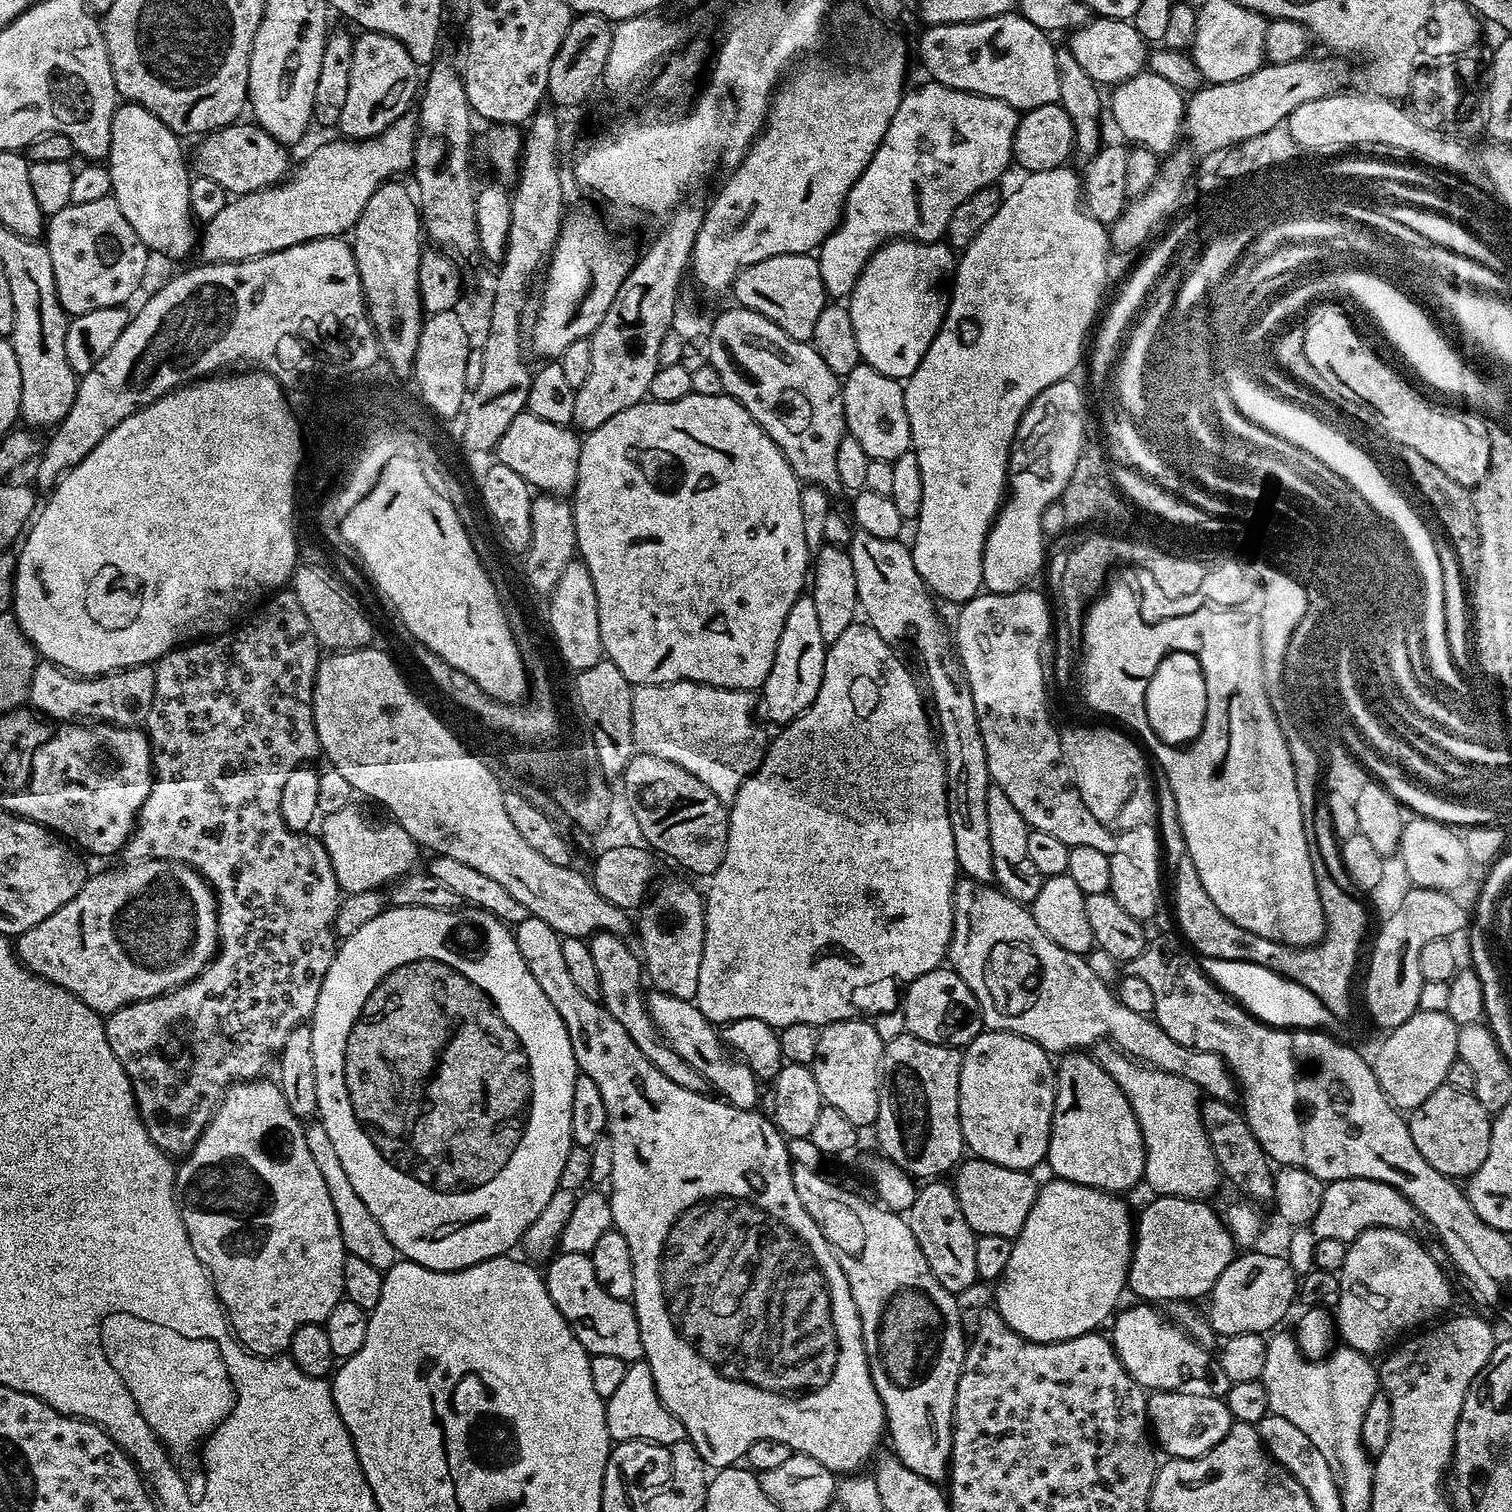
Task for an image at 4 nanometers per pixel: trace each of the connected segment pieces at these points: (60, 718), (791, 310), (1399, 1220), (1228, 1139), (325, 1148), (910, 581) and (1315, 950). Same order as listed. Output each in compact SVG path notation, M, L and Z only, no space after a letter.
M41 659L34 666L27 699L37 713L45 712L56 722L99 722L117 728L135 728L143 725L154 702L155 667L140 664L136 668L121 668L91 678L74 678L57 664Z
M799 252L798 254L778 254L754 266L746 266L732 281L731 295L736 295L735 303L742 308L749 308L774 322L790 338L811 341L818 314L822 314L824 305L829 303L828 291L822 282L820 261L815 255Z
M1346 1178L1345 1180L1329 1180L1325 1183L1322 1194L1322 1206L1318 1206L1318 1214L1314 1214L1312 1223L1300 1226L1288 1240L1286 1259L1289 1266L1297 1274L1311 1272L1312 1255L1316 1241L1322 1238L1338 1238L1351 1242L1358 1238L1367 1228L1393 1228L1399 1232L1411 1233L1412 1228L1422 1224L1420 1212L1394 1186L1386 1182L1378 1182L1370 1178Z
M1208 1098L1201 1103L1200 1117L1210 1138L1214 1158L1220 1164L1223 1179L1227 1183L1229 1180L1244 1195L1241 1197L1260 1206L1264 1206L1264 1203L1267 1205L1274 1194L1276 1172L1272 1161L1262 1150L1258 1138L1254 1138L1254 1130L1250 1130L1243 1111L1235 1103Z
M319 1122L313 1124L305 1129L304 1137L317 1169L321 1171L326 1190L330 1193L330 1200L338 1217L339 1233L342 1234L345 1251L351 1256L362 1258L364 1262L369 1262L376 1269L385 1272L397 1263L396 1248L386 1238L385 1231L379 1226L370 1210L366 1210L366 1204L362 1198L358 1198L354 1186L350 1186L346 1170L342 1170L342 1162L339 1161L338 1154L334 1154L334 1146L331 1145L330 1136L326 1134L323 1124Z
M861 531L853 535L850 551L854 578L858 582L859 607L863 615L864 612L868 615L865 616L867 623L878 630L885 642L891 646L909 644L924 667L936 706L934 716L938 723L938 740L942 745L944 772L948 776L948 813L950 828L954 830L956 866L965 877L992 884L996 874L994 853L990 850L990 821L986 814L990 781L986 746L982 742L974 698L954 651L949 625L947 628L940 621L936 613L937 601L934 596L932 601L929 585L925 584L914 566L911 547L902 541L900 538L879 540Z
M1304 780L1304 784L1300 784L1298 806L1304 804L1302 830L1307 845L1306 854L1312 867L1314 886L1320 899L1324 938L1320 943L1299 949L1295 953L1297 974L1295 973L1294 979L1306 990L1310 990L1334 1015L1344 1018L1352 1008L1352 996L1348 991L1352 988L1352 975L1356 972L1356 963L1360 960L1360 943L1363 942L1364 931L1368 928L1368 916L1364 913L1363 906L1351 896L1353 893L1345 885L1330 878L1330 870L1326 870L1326 862L1322 862L1322 854L1318 854L1314 838L1314 806L1317 802L1317 791L1312 788L1312 784L1308 784L1308 780Z

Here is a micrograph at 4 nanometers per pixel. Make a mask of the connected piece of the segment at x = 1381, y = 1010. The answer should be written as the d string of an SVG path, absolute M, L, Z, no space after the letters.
M1415 886L1407 890L1400 904L1383 922L1374 940L1366 972L1366 1008L1384 1032L1392 1031L1419 1011L1419 991L1424 985L1418 963L1422 946L1426 946L1426 942L1455 937L1455 932L1463 933L1470 924L1469 909L1467 912L1455 900L1455 895Z

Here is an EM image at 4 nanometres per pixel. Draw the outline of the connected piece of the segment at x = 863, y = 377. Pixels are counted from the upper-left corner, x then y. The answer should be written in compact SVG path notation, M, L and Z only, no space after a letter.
M862 362L850 375L843 377L842 391L847 435L858 438L858 443L862 445L862 450L866 450L869 460L893 461L910 451L912 435L910 434L910 422L906 414L906 402L901 381L892 380L886 374L882 374Z

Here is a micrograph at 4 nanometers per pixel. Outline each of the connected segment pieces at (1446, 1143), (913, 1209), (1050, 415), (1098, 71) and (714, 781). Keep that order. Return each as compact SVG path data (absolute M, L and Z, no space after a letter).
M1445 1084L1430 1094L1422 1106L1413 1109L1408 1121L1418 1152L1444 1176L1467 1178L1485 1162L1490 1146L1491 1115L1472 1093Z
M936 1178L925 1183L928 1185L917 1191L913 1205L906 1212L906 1219L934 1278L942 1282L946 1291L961 1294L978 1280L974 1266L974 1242L977 1235L966 1222L966 1214L962 1214L955 1187L944 1182Z
M1075 379L1059 380L1054 386L1046 386L1034 402L1030 402L1028 409L1022 414L1020 425L1016 431L1016 439L1008 457L1008 486L1006 499L996 513L996 520L988 531L984 543L984 557L982 558L983 587L989 592L1010 594L1021 588L1029 587L1032 579L1046 564L1044 542L1046 535L1042 526L1043 511L1051 504L1057 503L1066 490L1066 482L1070 482L1070 474L1074 474L1080 453L1086 447L1084 441L1084 392L1075 384Z
M1096 16L1089 19L1088 23L1083 24L1080 28L1075 29L1067 37L1066 47L1074 54L1078 66L1082 66L1082 70L1086 70L1086 74L1090 74L1090 78L1100 86L1105 86L1104 84L1115 86L1145 71L1149 53L1146 49L1146 41L1140 37L1134 25L1129 21L1115 20L1109 16Z
M691 680L635 685L631 700L633 741L645 755L666 758L682 766L700 782L705 782L720 801L730 804L745 781L760 767L767 751L768 734L752 719L758 707L759 695L753 689L710 687Z

